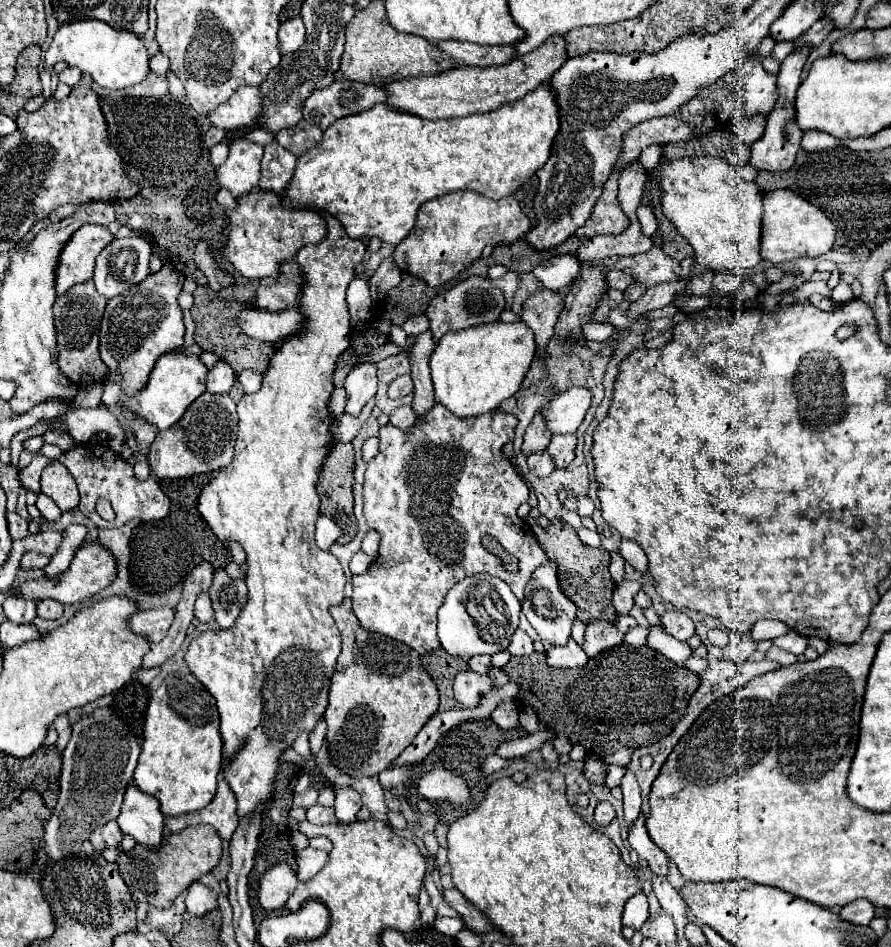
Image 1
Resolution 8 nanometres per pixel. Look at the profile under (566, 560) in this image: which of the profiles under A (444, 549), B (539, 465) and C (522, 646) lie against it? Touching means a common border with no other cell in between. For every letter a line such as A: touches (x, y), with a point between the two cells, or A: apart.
A: touches (539, 543)
B: apart
C: apart

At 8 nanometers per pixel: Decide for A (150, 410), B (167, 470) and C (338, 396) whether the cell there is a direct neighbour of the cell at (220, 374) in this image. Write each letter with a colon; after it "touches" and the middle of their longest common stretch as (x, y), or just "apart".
A: touches (206, 379)
B: touches (216, 393)
C: apart

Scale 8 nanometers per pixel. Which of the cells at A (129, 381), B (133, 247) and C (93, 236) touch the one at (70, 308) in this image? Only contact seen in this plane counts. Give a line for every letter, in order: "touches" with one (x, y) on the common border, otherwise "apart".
A: touches (98, 337)
B: touches (98, 291)
C: touches (74, 285)

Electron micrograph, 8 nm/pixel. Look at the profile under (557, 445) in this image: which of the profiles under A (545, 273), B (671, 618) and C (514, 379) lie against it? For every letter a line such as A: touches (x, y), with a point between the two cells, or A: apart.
A: apart
B: apart
C: apart

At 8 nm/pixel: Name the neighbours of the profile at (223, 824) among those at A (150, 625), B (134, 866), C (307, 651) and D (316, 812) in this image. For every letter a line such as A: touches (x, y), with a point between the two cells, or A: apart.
A: apart
B: touches (198, 825)
C: touches (233, 793)
D: apart

